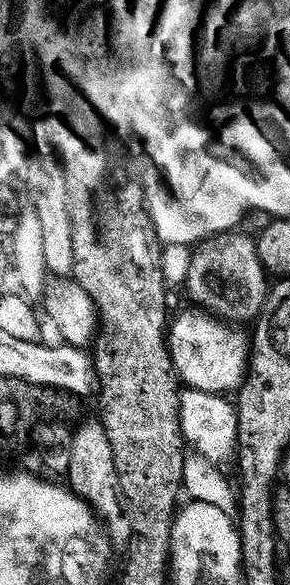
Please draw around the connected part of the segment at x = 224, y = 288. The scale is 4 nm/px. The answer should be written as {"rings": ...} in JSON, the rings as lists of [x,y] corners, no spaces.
{"rings":[[[240,230],[219,232],[216,236],[208,236],[194,245],[191,261],[189,262],[189,278],[185,291],[191,295],[190,303],[198,306],[212,315],[227,322],[254,321],[263,310],[263,301],[267,299],[269,291],[269,274],[261,266],[261,258],[257,254],[254,239]]]}

